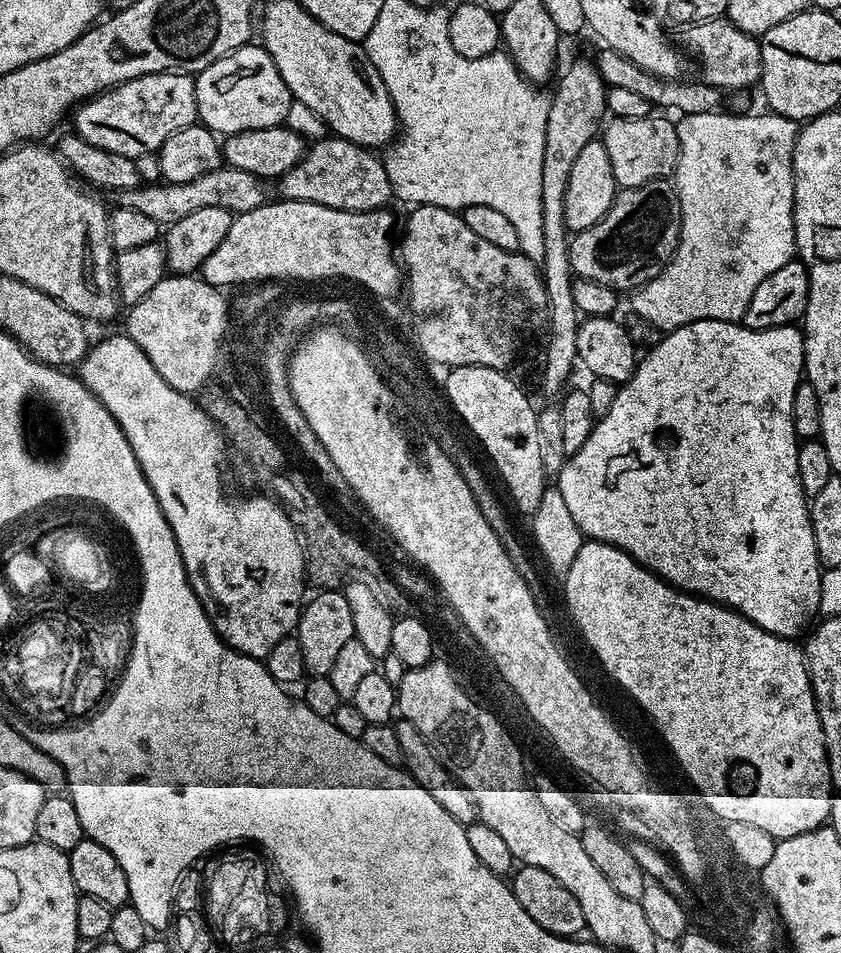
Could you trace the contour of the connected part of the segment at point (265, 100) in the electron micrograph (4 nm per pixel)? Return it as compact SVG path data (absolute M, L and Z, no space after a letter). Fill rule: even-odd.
M256 42L243 44L241 48L218 58L195 77L195 82L199 123L225 137L246 130L277 127L286 120L293 102L292 91L286 82L282 82L278 66L274 66L268 51Z

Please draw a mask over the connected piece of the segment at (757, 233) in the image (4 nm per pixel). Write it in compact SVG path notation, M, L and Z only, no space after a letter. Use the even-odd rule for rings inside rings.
M727 111L707 112L706 114L681 115L675 121L678 142L680 143L680 157L676 163L674 173L674 183L676 193L680 199L680 241L676 247L676 253L672 256L672 261L654 278L649 284L643 284L640 288L631 293L631 311L637 312L646 322L658 326L662 330L681 328L687 324L693 324L699 320L730 320L735 321L738 316L739 302L747 302L758 290L758 286L774 270L782 270L786 262L790 262L797 255L796 251L796 231L794 230L794 170L792 169L792 155L796 145L796 134L798 131L797 121L767 114L768 116L752 116L753 114L729 114Z

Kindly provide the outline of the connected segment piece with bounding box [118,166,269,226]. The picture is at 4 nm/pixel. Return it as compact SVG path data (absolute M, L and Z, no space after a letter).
M221 166L210 170L210 174L202 174L198 178L192 179L191 182L182 182L181 184L170 184L167 182L141 183L139 188L119 193L118 204L122 208L138 210L138 214L146 214L146 218L154 218L154 222L158 222L161 226L167 226L174 222L179 222L181 218L186 218L188 215L204 209L206 206L222 206L233 214L254 210L269 199L268 192L264 189L264 184L265 181L261 177L250 174L246 170Z

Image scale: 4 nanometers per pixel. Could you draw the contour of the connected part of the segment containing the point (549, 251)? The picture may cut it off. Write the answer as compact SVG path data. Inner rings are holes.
M578 60L570 65L568 70L561 76L556 90L551 93L547 112L546 141L542 158L542 226L543 238L545 239L546 254L540 261L541 275L548 298L548 344L546 346L546 360L542 372L542 392L548 400L557 399L567 387L566 382L576 366L577 357L577 326L580 321L580 313L574 306L573 286L574 273L569 262L568 241L570 233L565 226L565 194L566 185L569 182L571 167L578 158L579 151L588 142L595 139L601 129L605 114L607 113L607 85L601 78L593 61Z

